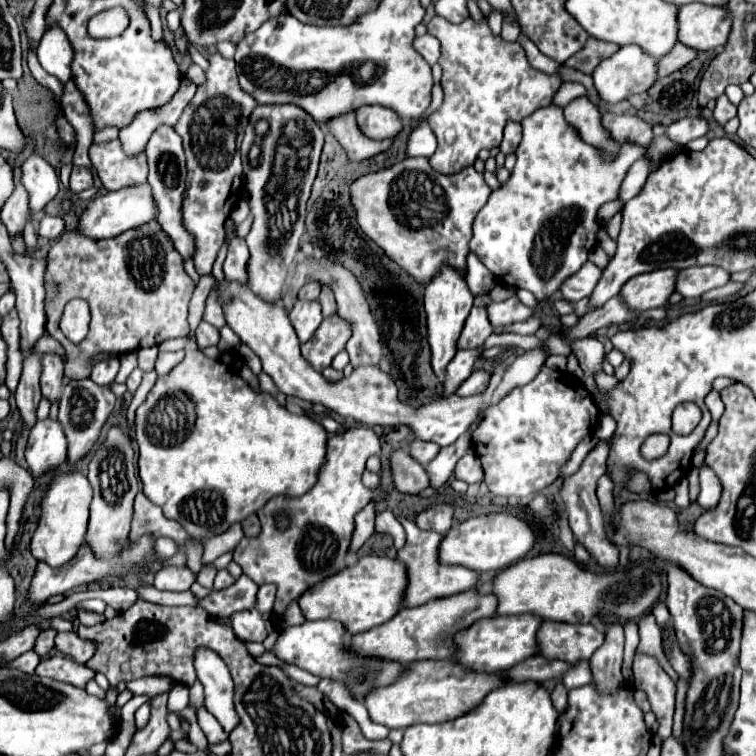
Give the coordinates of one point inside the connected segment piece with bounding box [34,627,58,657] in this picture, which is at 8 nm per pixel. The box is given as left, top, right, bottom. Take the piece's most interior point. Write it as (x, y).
(45, 644)

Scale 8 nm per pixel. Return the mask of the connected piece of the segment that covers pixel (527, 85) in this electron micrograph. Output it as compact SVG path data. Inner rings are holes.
M432 17L426 31L440 41L440 67L444 103L428 117L428 125L438 137L438 149L428 157L430 167L444 175L472 165L480 149L494 149L502 141L502 131L508 121L520 123L538 107L552 103L562 81L556 75L546 75L534 69L520 43L508 43L496 37L488 27L488 17L474 21L472 17L454 25L446 19Z

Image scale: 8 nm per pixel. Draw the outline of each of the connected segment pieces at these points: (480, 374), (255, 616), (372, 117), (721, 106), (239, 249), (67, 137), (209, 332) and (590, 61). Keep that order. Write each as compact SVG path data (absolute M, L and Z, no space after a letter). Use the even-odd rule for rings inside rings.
M476 369L476 371L472 371L472 375L456 389L456 395L460 395L460 397L476 395L478 391L484 391L484 387L488 387L488 379L490 379L490 373L488 373L488 371Z
M256 609L238 611L236 615L232 615L232 629L234 629L236 637L244 643L250 643L250 641L262 643L268 635L264 621Z
M366 105L356 109L356 123L360 131L370 139L396 137L402 129L400 117L396 111L382 105Z
M726 95L716 99L716 107L714 107L714 119L718 125L726 125L732 117L736 117L736 107L728 101Z
M232 239L228 247L228 255L224 261L224 275L226 281L236 281L240 285L248 283L248 247L244 239Z
M60 111L60 119L58 119L58 131L60 131L60 137L66 141L66 143L72 143L74 141L74 129L72 125L64 119L64 113Z
M200 321L198 329L196 329L198 347L204 349L204 347L210 347L210 345L218 345L218 341L220 341L220 331L214 325L210 325L206 321Z
M588 39L586 45L576 55L572 55L564 65L566 67L574 67L574 69L590 75L602 59L610 57L618 49L620 47L616 47L614 43L600 43L598 39Z

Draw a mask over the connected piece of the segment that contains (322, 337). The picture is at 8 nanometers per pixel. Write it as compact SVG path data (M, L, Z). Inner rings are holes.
M338 315L328 317L322 321L314 337L302 343L302 357L312 365L314 371L320 373L332 363L334 355L344 349L350 335L352 335L352 329L344 319L340 319Z

